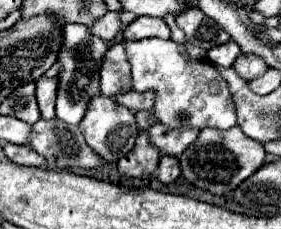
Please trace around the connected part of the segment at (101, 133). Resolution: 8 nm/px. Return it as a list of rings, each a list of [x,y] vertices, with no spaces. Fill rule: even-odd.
[[[99,96],[93,100],[93,104],[89,104],[87,116],[81,120],[79,128],[83,130],[87,144],[107,162],[117,162],[127,152],[131,152],[135,146],[135,140],[139,136],[139,128],[137,128],[133,112],[125,106],[113,104],[113,100],[107,96]]]

